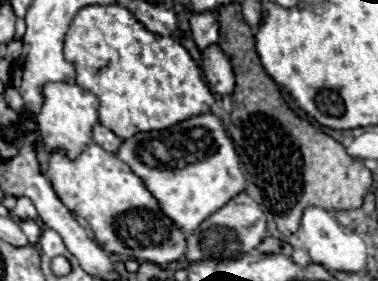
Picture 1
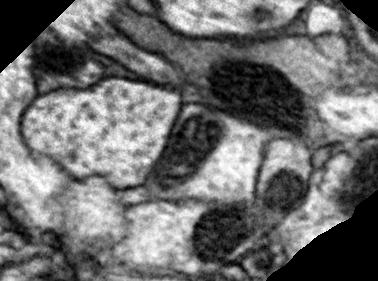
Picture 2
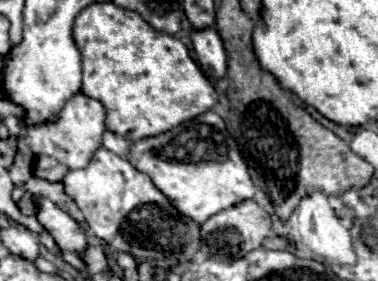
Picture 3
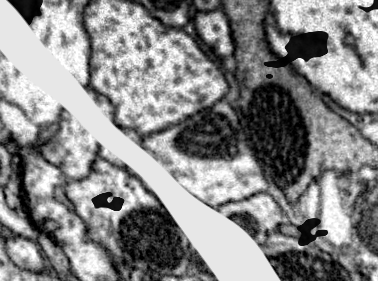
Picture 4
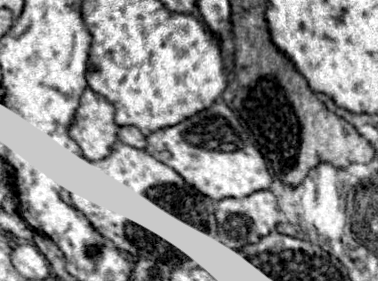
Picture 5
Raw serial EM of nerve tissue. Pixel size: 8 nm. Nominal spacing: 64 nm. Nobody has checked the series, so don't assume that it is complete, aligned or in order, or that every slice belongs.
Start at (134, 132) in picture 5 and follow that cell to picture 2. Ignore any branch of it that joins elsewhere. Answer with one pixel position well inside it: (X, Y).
(128, 197)

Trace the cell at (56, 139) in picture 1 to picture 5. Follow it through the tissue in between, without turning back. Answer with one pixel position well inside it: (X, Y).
(94, 130)

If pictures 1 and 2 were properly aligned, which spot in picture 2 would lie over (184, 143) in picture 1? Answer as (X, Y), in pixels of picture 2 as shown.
(187, 146)

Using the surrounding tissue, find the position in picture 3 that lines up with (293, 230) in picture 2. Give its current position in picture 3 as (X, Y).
(201, 277)

